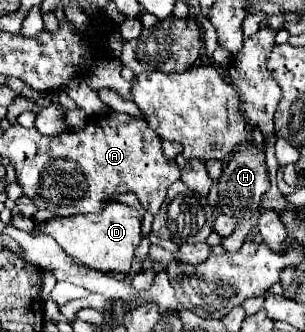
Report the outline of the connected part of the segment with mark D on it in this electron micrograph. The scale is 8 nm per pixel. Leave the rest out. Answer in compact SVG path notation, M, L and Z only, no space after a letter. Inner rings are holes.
M109 202L99 214L77 214L69 218L49 218L43 224L33 228L33 234L51 234L57 244L73 258L83 264L99 270L99 272L121 272L129 274L129 264L135 248L141 242L141 222L137 218L137 210L121 204Z

